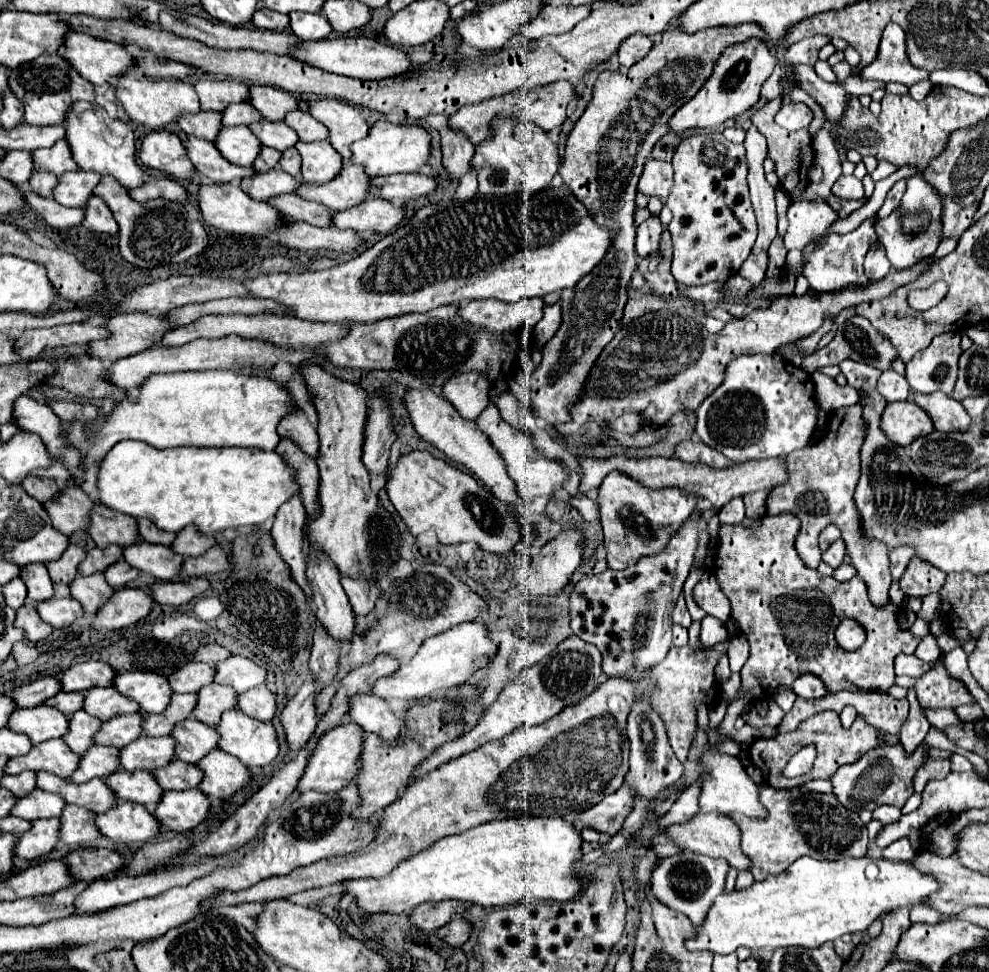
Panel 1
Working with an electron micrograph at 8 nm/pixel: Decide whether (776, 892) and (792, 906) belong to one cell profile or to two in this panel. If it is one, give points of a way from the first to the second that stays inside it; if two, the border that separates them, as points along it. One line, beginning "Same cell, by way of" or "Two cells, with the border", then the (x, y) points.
Same cell, by way of (784, 901)

